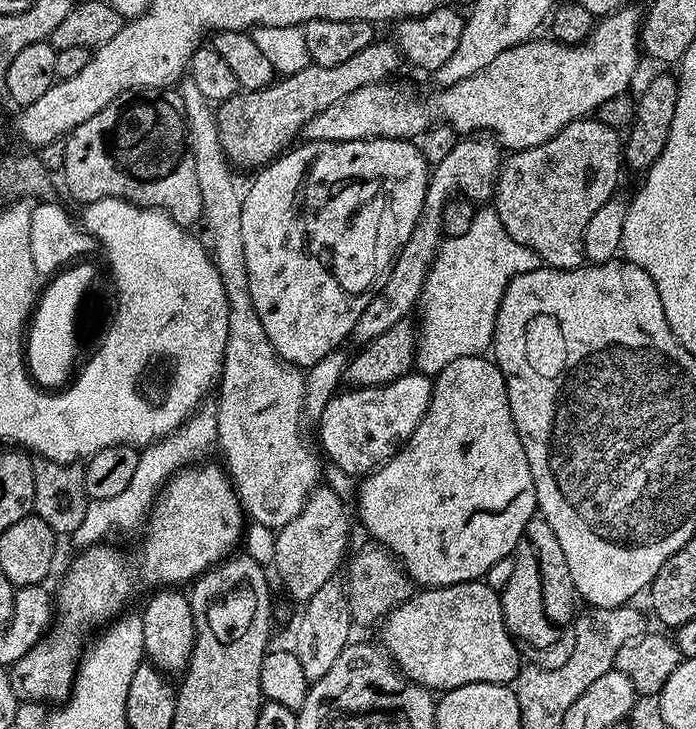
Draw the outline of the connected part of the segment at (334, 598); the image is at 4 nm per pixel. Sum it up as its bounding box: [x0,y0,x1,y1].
[294,579,354,682]

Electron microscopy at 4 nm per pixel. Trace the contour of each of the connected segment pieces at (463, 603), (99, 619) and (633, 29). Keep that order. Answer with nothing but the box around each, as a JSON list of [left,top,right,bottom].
[[378,580,522,690],[11,542,136,701],[303,6,641,150]]

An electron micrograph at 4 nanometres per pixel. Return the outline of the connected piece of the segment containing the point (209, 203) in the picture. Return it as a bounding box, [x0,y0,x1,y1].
[178,78,321,530]

